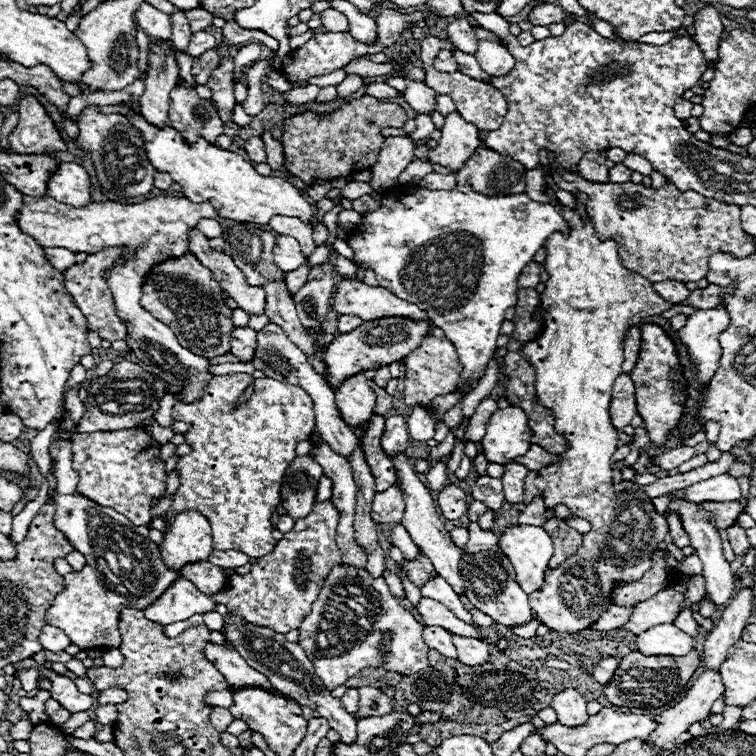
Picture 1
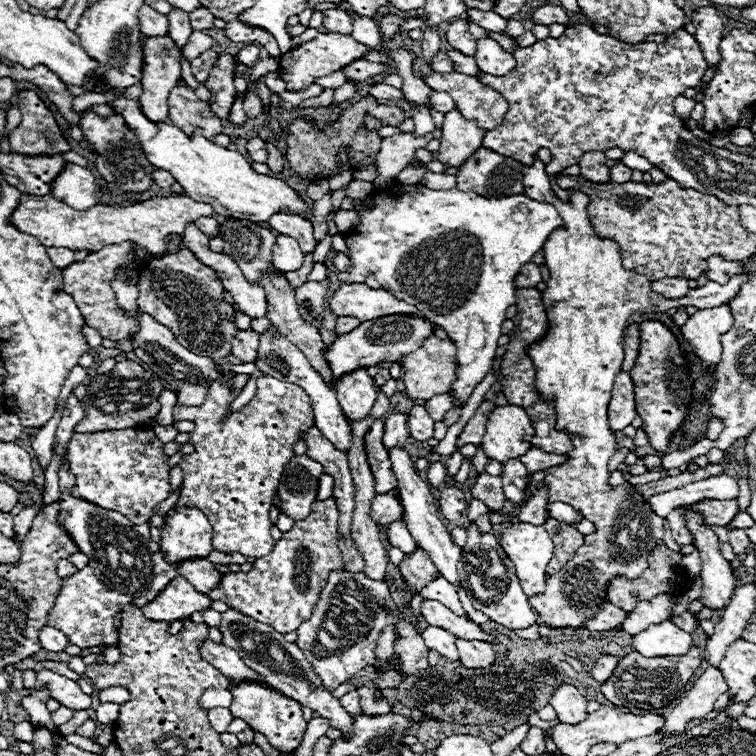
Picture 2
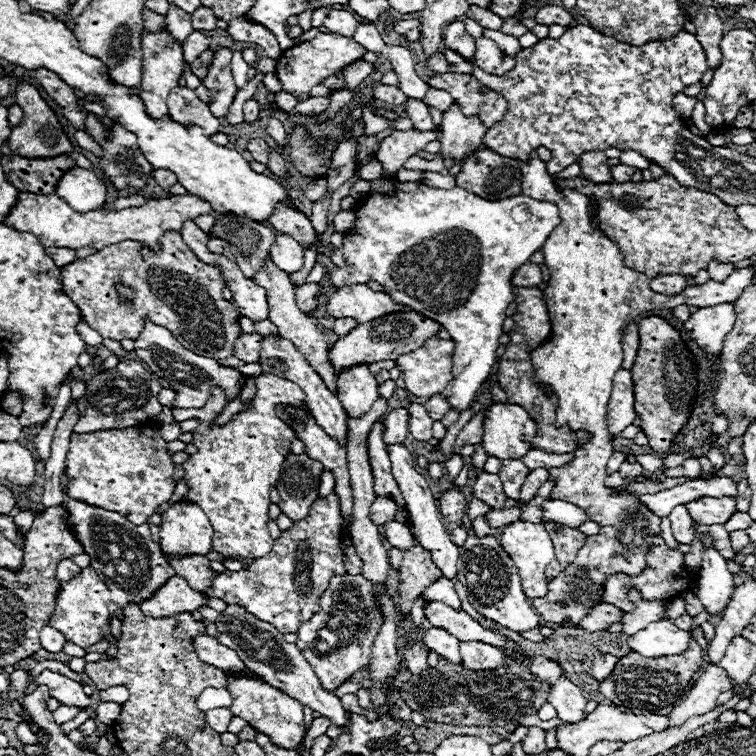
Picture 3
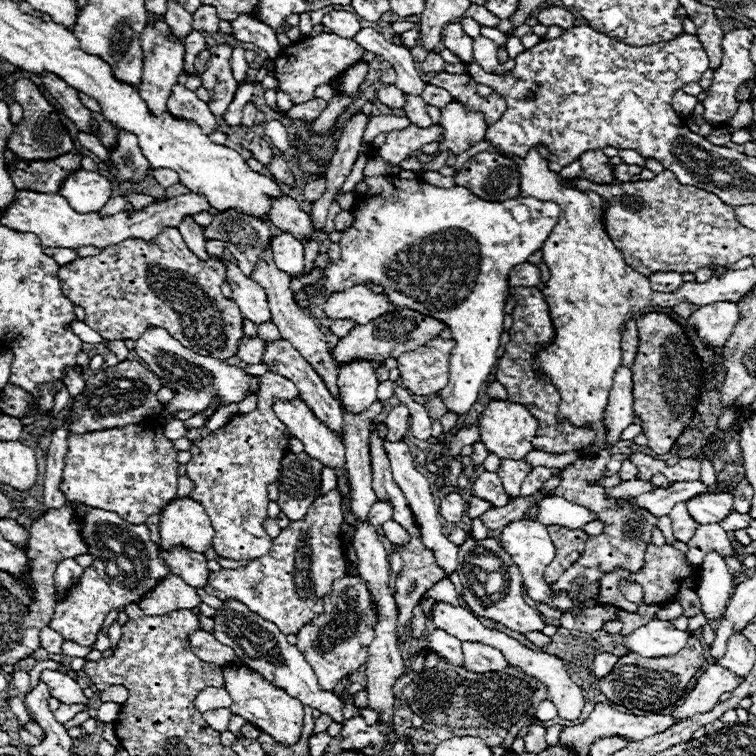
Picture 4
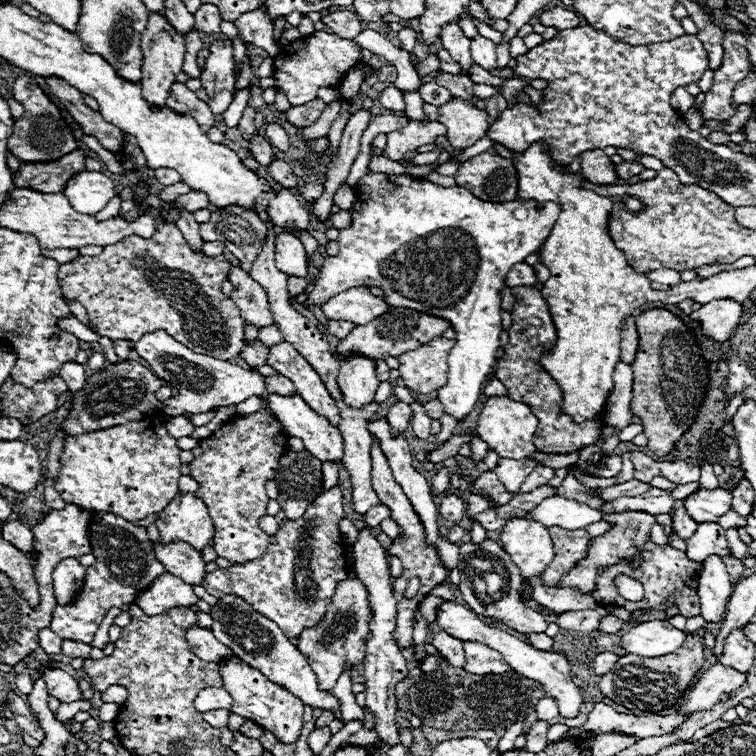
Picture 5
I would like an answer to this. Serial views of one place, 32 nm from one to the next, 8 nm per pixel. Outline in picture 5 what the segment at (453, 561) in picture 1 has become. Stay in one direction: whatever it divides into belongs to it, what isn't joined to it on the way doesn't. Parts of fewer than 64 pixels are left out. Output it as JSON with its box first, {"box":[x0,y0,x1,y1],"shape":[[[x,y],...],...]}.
{"box":[368,418,458,570],"shape":[[[376,418],[376,420],[372,420],[372,422],[368,424],[368,428],[370,428],[370,434],[378,438],[380,448],[382,448],[382,452],[386,454],[386,460],[388,460],[388,464],[390,464],[390,470],[392,470],[394,480],[402,486],[404,494],[406,494],[408,500],[412,502],[414,512],[418,514],[420,522],[424,524],[424,528],[426,528],[426,542],[432,544],[432,546],[436,546],[442,564],[444,564],[448,570],[452,570],[454,566],[458,566],[458,546],[450,544],[448,540],[444,540],[444,538],[440,536],[440,532],[438,532],[438,506],[434,504],[434,496],[432,496],[432,490],[430,490],[430,484],[426,482],[426,478],[412,468],[412,460],[414,460],[414,458],[412,458],[412,452],[410,452],[410,446],[408,446],[406,438],[404,438],[402,434],[400,434],[400,436],[392,436],[392,428],[390,428],[390,424],[388,424],[386,418]]]}

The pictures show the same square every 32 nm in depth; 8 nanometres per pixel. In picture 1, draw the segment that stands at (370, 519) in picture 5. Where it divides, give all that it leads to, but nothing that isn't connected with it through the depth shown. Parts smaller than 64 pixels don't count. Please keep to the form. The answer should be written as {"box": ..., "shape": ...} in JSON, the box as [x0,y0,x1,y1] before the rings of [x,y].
{"box":[372,484,404,524],"shape":[[[398,484],[374,496],[374,502],[372,502],[374,522],[392,524],[392,522],[400,522],[402,516],[404,516],[404,498]]]}

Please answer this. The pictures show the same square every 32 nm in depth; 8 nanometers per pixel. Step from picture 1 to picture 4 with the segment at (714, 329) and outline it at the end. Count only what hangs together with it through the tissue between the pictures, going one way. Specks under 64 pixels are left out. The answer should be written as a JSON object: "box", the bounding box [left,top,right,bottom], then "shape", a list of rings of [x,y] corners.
{"box":[688,302,740,348],"shape":[[[714,302],[690,314],[688,326],[696,328],[698,338],[702,342],[720,348],[724,346],[726,338],[732,334],[738,318],[740,318],[740,310],[734,302]]]}

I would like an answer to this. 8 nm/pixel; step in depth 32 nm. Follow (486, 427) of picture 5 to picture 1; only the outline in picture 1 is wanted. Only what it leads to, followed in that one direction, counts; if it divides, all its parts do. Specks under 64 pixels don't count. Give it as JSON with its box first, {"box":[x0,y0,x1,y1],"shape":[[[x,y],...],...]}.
{"box":[482,406,532,464],"shape":[[[518,406],[498,408],[486,426],[482,438],[484,456],[488,462],[506,464],[530,450],[532,430],[528,426],[528,416]]]}

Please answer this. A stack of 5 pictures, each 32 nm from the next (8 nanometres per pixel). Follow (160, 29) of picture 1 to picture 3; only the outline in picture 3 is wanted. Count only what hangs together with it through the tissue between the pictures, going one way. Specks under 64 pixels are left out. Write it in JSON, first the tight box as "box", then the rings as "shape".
{"box":[144,8,166,32],"shape":[[[144,8],[146,12],[144,12],[144,22],[146,22],[146,30],[150,30],[150,32],[156,32],[160,26],[164,26],[164,22],[166,22],[166,18],[162,16],[162,14],[156,14],[156,12],[152,12],[152,10],[148,10],[148,8]]]}

